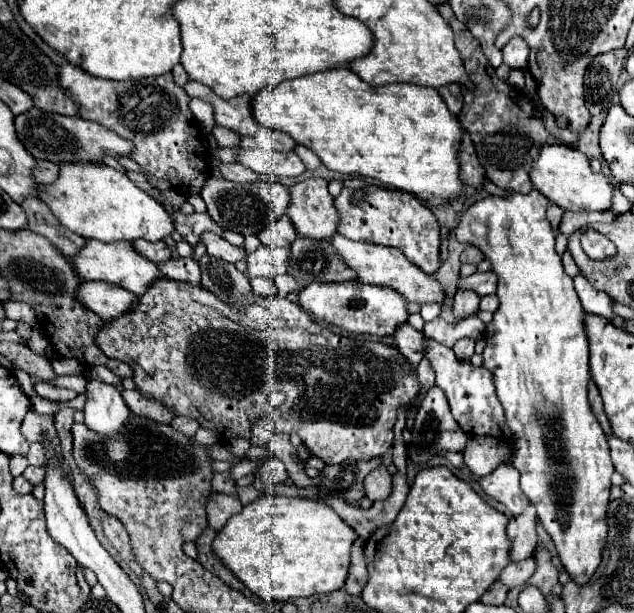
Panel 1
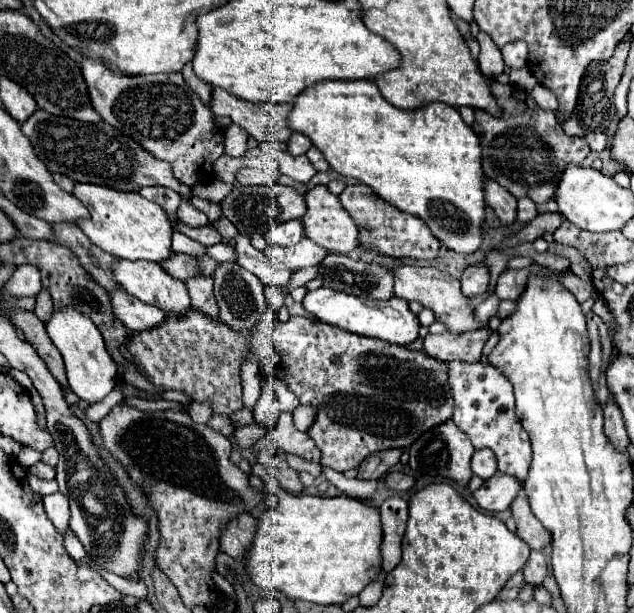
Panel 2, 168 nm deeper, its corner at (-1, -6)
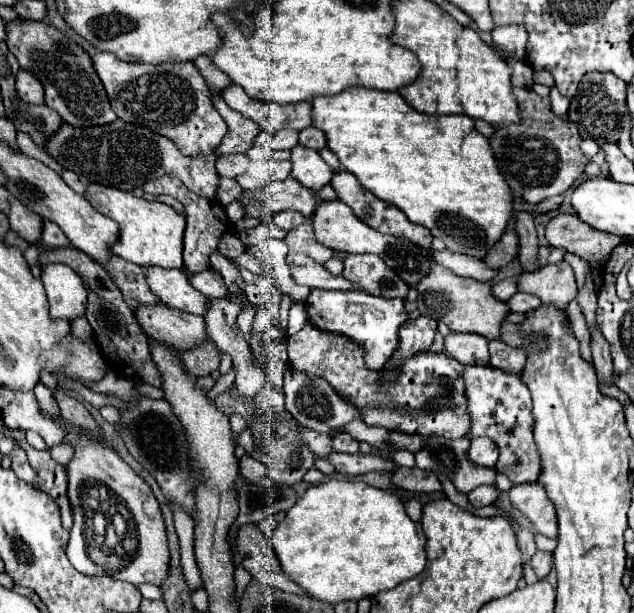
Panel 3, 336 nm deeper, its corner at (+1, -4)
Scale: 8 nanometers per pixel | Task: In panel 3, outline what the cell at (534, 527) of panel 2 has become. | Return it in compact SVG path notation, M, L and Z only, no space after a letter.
M539 483L515 485L509 491L513 505L533 523L537 533L547 537L557 537L557 513L553 503L549 503L545 489Z

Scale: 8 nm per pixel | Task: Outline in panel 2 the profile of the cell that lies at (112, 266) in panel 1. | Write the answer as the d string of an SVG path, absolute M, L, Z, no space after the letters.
M117 259L113 265L113 279L117 281L117 285L131 293L133 297L137 297L139 301L143 303L149 303L149 305L155 305L159 309L163 309L165 313L169 311L185 311L191 301L189 301L189 295L187 295L187 289L185 289L185 283L179 281L179 279L173 279L159 263L149 263L149 261L125 261L125 259Z

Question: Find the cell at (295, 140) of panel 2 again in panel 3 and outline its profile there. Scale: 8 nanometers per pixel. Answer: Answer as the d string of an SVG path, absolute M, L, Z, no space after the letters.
M307 127L307 129L303 129L303 131L299 133L299 143L301 143L303 147L309 147L309 149L319 151L319 149L323 149L323 147L327 145L327 137L325 137L325 133L323 133L321 129L317 129L317 127Z

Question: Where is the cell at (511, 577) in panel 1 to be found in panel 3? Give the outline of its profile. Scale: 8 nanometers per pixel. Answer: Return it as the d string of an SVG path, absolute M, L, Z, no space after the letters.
M537 551L533 555L533 569L535 569L535 575L539 579L545 579L549 575L549 571L553 569L553 553L549 553L549 551Z

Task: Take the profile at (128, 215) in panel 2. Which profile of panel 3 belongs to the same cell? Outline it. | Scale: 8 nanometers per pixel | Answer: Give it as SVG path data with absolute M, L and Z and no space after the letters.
M91 183L85 197L89 203L119 223L121 237L113 245L113 253L125 261L131 261L141 267L159 265L163 269L183 269L183 231L185 231L185 217L177 213L173 207L163 203L149 203L141 197L135 197L127 191L115 187L103 187Z

